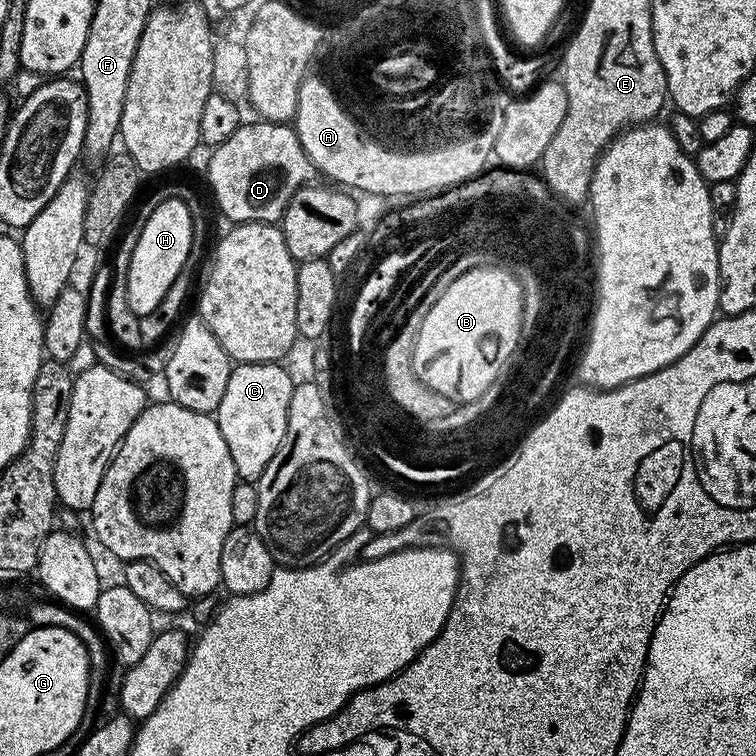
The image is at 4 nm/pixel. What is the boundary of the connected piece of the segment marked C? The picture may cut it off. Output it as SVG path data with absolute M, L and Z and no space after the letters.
M237 363L233 367L230 382L226 382L226 394L222 394L214 419L218 430L222 430L222 438L226 438L230 458L234 458L234 470L241 481L259 480L262 470L270 466L270 458L278 454L278 446L282 446L286 434L293 387L283 363Z

